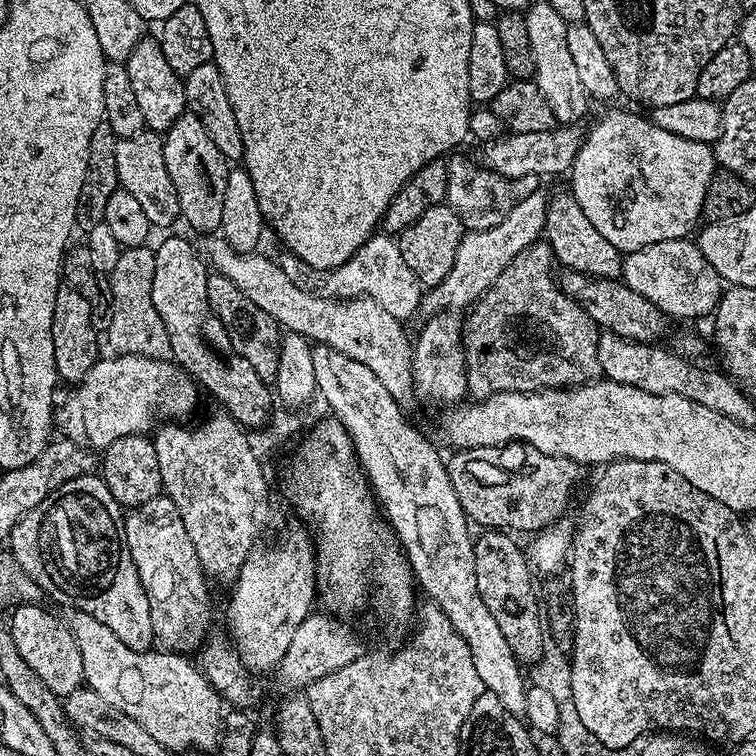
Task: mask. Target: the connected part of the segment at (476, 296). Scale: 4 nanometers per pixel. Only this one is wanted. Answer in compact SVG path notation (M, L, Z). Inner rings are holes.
M537 190L522 198L522 202L518 202L518 206L514 206L514 210L510 210L510 214L506 214L506 218L498 222L498 226L490 226L490 230L477 227L475 230L465 231L458 246L458 258L454 258L450 274L446 274L446 278L436 288L427 289L422 300L423 307L434 308L430 310L460 310L456 308L464 308L467 304L475 305L492 285L494 278L498 278L498 274L502 274L502 270L506 270L506 266L510 266L510 262L514 262L514 258L518 258L522 250L544 236L547 209L548 196Z

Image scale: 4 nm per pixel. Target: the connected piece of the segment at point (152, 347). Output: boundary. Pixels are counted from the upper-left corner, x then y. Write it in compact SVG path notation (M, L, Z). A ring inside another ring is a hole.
M151 247L123 249L118 263L110 273L112 285L112 317L110 326L106 329L106 344L112 347L113 353L122 356L145 356L155 360L166 360L172 355L170 334L166 334L166 326L162 322L162 314L154 307L154 258L155 251Z

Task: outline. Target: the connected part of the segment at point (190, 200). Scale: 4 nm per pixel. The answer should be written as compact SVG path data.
M185 110L178 122L163 133L163 138L166 170L170 170L170 178L178 194L183 223L188 223L196 232L215 233L222 222L222 201L226 198L230 161L224 157L222 150L218 150L218 146L214 146L214 138L206 134L206 126L202 126L193 112Z

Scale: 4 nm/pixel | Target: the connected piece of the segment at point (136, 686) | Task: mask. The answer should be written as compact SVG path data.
M69 607L66 623L78 642L78 654L82 654L84 684L106 698L114 710L122 710L142 730L146 730L158 742L173 753L183 748L197 748L208 752L217 747L221 739L222 697L216 687L204 676L187 655L167 650L139 652L130 650L110 626L98 622L94 614L86 614L80 608Z

